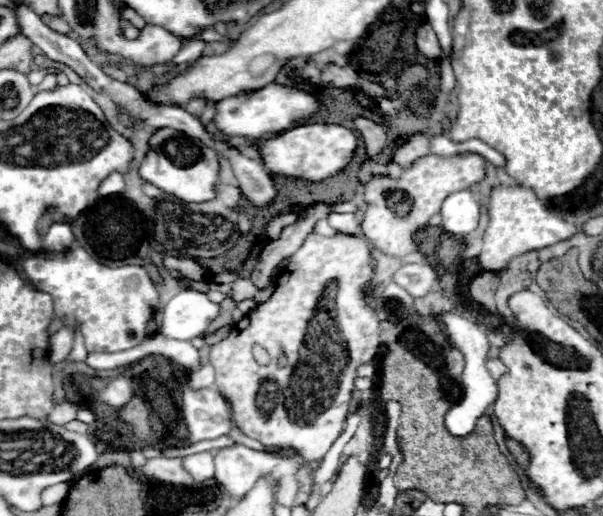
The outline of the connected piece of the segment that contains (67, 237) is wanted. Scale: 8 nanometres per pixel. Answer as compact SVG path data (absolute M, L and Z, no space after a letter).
M54 222L52 228L48 230L48 234L52 234L52 236L48 236L48 244L52 248L64 248L64 246L68 246L74 240L72 228L66 222Z

